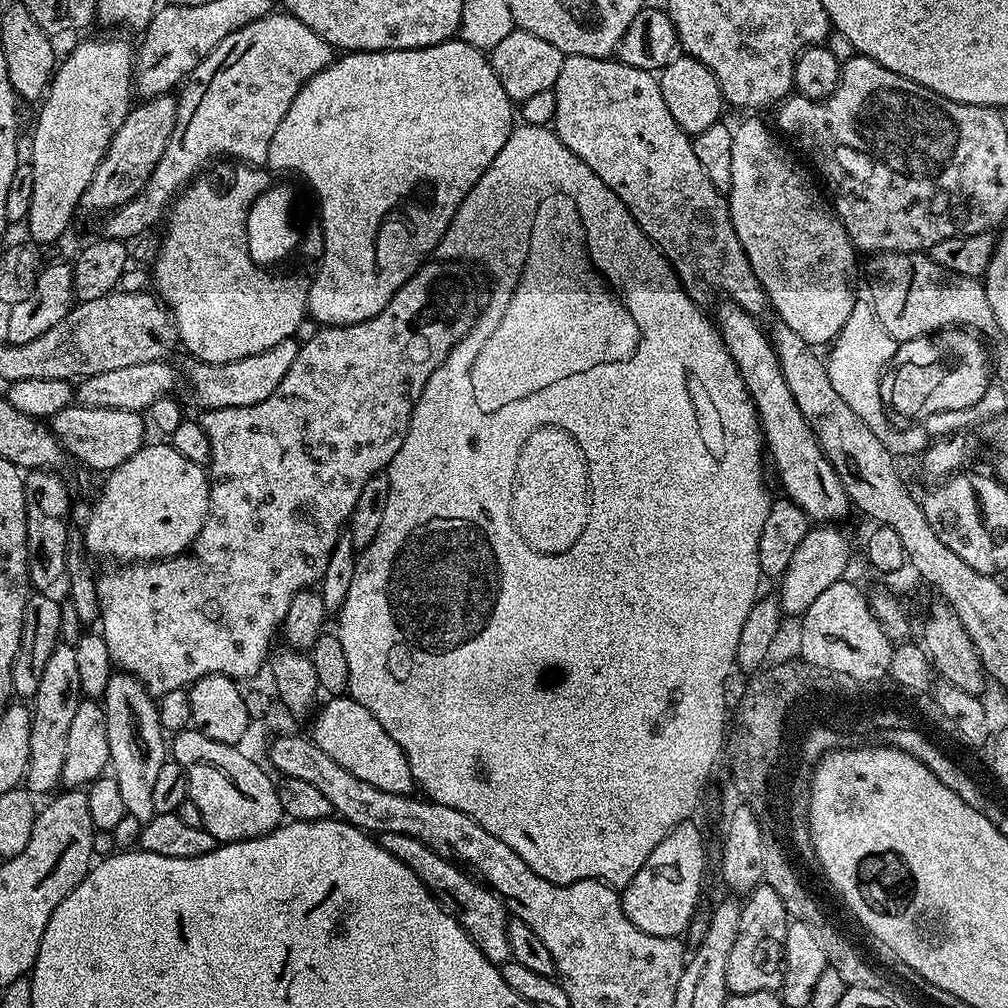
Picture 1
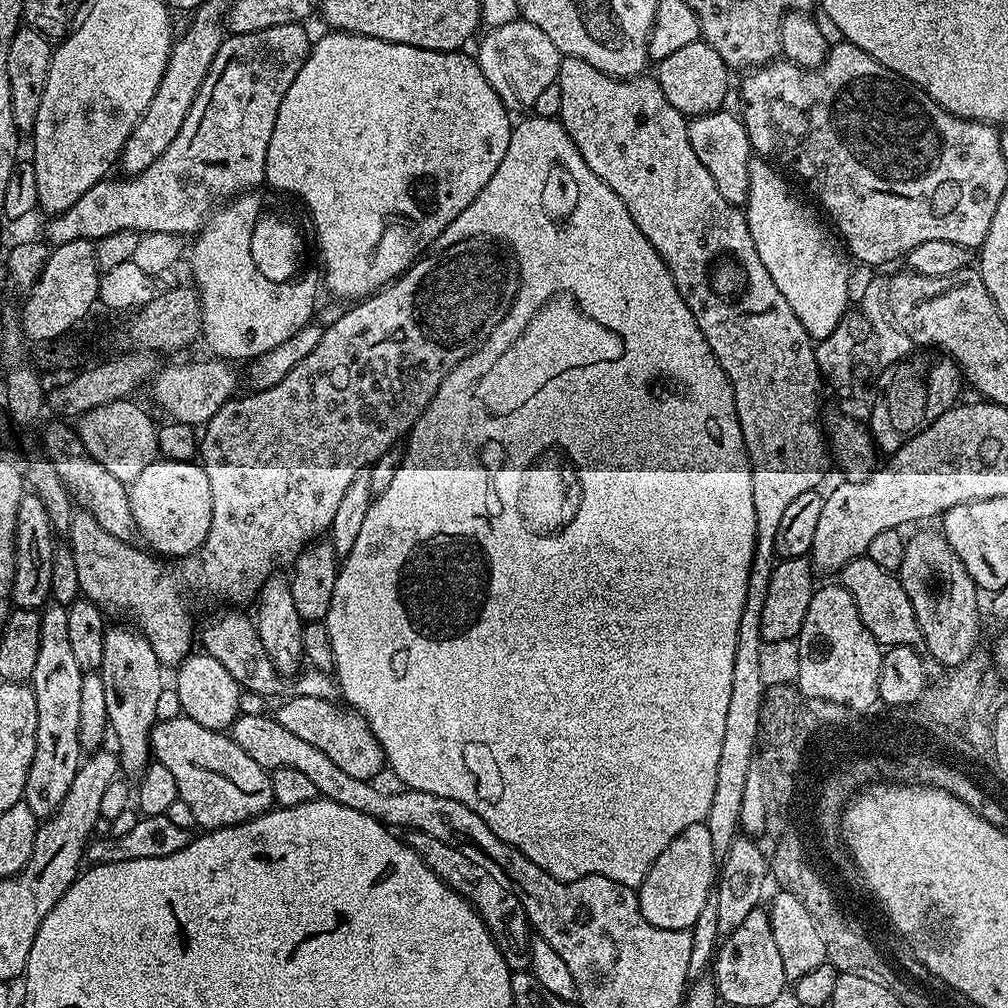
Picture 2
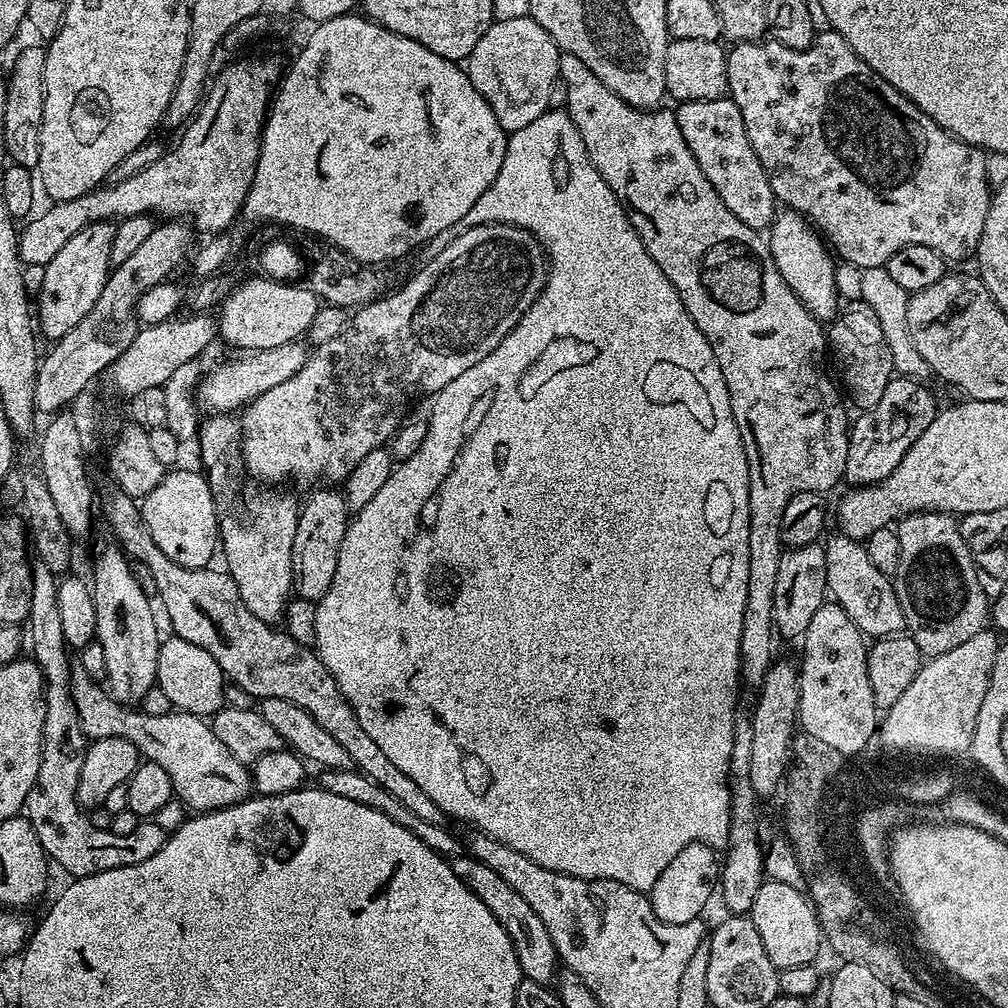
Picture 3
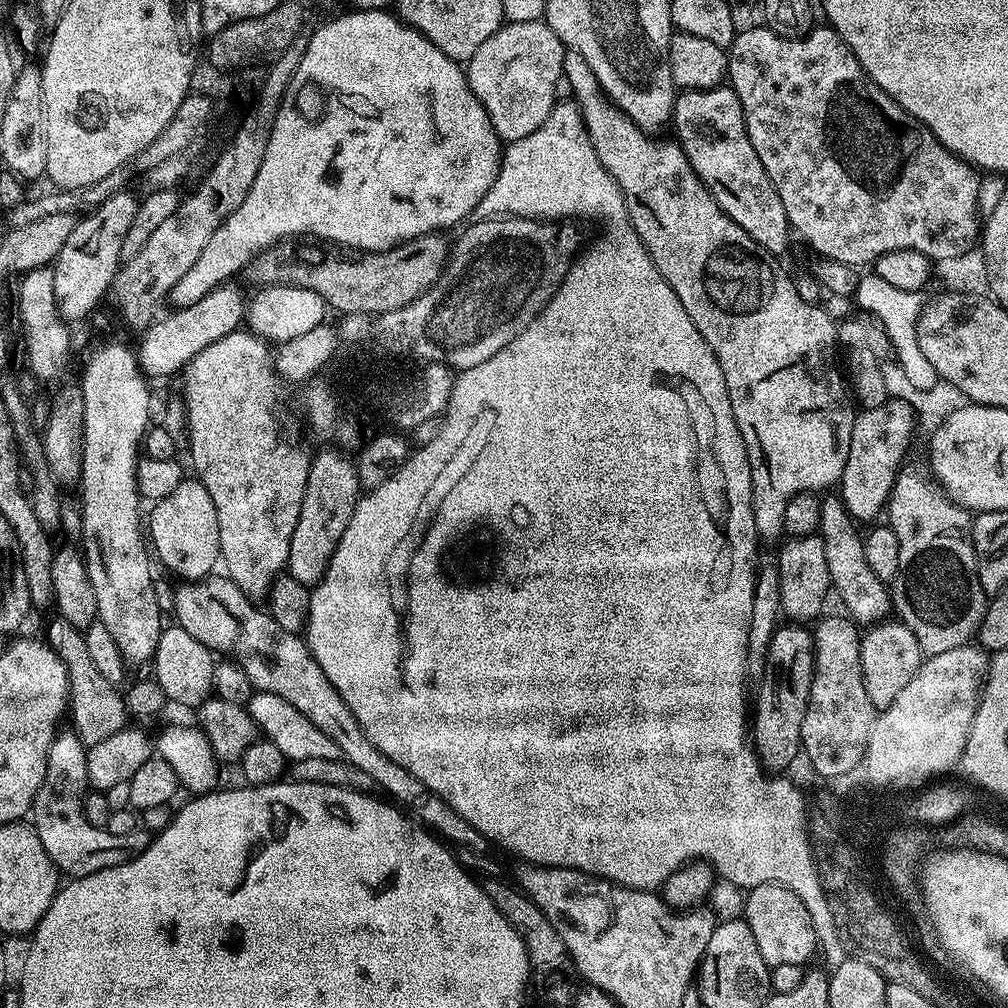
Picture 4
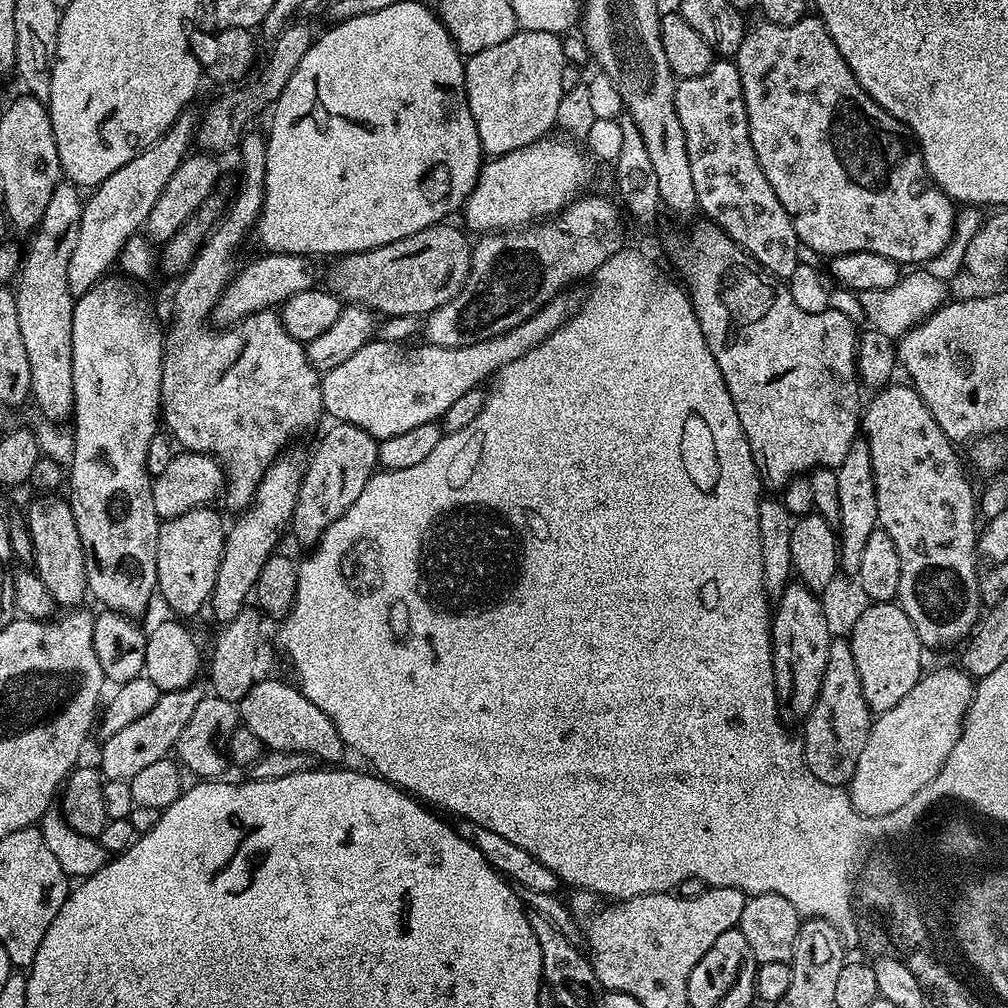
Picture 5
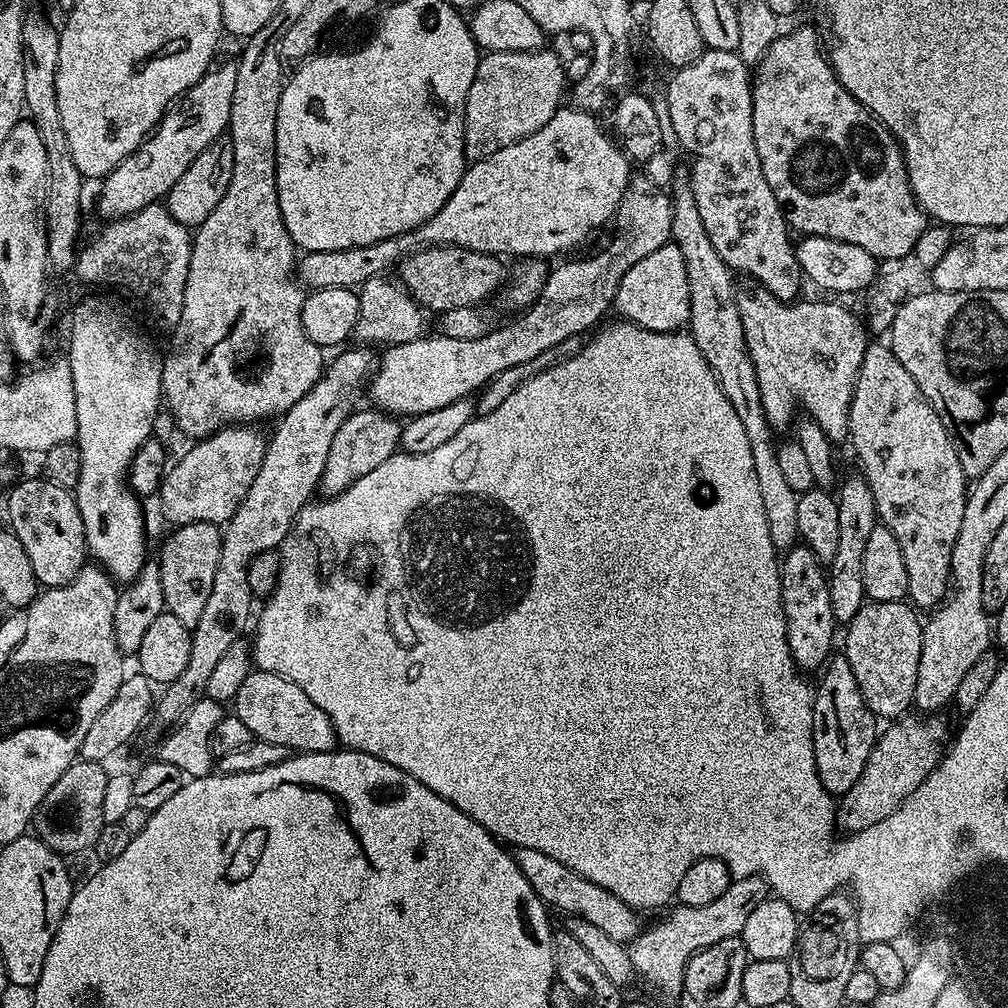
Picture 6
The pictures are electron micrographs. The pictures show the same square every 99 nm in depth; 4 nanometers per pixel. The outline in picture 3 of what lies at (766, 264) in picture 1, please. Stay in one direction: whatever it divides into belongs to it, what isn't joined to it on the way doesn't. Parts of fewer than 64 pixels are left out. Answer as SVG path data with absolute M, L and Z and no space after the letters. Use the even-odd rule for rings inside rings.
M780 210L776 213L772 227L767 229L766 239L770 254L774 258L774 266L778 266L778 274L782 274L782 278L786 278L786 286L790 286L790 290L794 290L797 298L804 303L804 309L821 322L831 321L838 312L838 307L836 308L837 261L834 259L833 253L830 251L823 235L809 221L805 220L800 213L791 210Z

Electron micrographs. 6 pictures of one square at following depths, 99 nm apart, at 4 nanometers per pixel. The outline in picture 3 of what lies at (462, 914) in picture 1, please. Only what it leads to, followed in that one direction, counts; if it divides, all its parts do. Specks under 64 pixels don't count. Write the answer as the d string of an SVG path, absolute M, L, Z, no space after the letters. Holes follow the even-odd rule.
M461 854L451 861L451 866L460 881L474 894L478 894L482 902L486 902L490 914L494 914L494 918L502 922L502 930L510 934L510 942L514 946L514 954L518 954L518 966L523 979L533 980L545 986L551 985L558 975L558 957L554 950L554 942L550 942L546 926L542 926L542 918L534 914L530 902L526 902L526 898L522 898L522 894L518 894L518 890L514 890L510 882L505 882L497 872L490 870L490 866L486 866L481 860Z

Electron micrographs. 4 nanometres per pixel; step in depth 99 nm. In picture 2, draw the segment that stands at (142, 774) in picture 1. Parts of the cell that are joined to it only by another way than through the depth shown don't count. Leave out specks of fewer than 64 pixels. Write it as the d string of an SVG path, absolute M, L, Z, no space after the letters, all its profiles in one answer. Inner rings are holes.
M109 627L104 634L99 674L106 690L108 728L116 735L120 766L125 773L140 774L150 763L152 729L156 727L156 703L166 686L165 669L150 642L135 627Z

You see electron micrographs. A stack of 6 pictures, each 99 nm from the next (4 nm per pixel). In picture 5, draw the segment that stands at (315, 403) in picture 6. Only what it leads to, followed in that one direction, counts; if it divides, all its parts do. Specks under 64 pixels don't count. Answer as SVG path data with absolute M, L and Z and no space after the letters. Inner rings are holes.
M281 454L268 467L262 482L258 482L252 503L237 515L240 517L233 524L231 521L227 525L222 558L218 562L218 578L214 578L210 601L210 612L212 608L220 622L231 622L249 603L262 566L277 551L280 535L289 531L294 506L298 502L298 490L304 481L305 465L288 455ZM193 682L182 690L160 693L158 702L154 710L150 710L150 714L130 722L130 726L118 730L114 738L103 741L99 745L101 748L98 767L104 773L104 779L129 781L145 766L165 759L175 749L182 730L186 730L194 710L198 710L198 702L202 702L205 695L206 688L204 689L200 682Z

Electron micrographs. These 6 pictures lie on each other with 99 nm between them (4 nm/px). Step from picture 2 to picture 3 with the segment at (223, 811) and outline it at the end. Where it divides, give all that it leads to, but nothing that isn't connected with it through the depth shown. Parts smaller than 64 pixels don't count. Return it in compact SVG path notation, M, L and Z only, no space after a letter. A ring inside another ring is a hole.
M79 666L72 668L72 697L74 706L78 706L80 725L89 741L102 738L126 738L129 740L140 751L141 757L147 763L162 766L162 770L166 770L166 774L170 774L173 793L193 813L213 812L219 808L247 800L249 796L253 795L252 773L249 765L238 762L238 758L234 758L234 754L230 754L230 750L226 750L226 746L222 746L222 742L218 742L218 734L214 734L211 723L205 717L175 710L151 716L135 707L120 704L103 683L90 678L88 671Z

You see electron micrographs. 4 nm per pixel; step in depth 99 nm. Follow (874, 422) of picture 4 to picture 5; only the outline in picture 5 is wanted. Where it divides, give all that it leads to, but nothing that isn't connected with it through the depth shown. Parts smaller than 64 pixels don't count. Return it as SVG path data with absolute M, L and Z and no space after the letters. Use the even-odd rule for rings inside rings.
M863 438L856 439L850 446L850 454L846 454L846 458L835 471L841 511L838 523L838 564L845 573L854 574L859 564L862 563L866 541L878 526L878 498L876 497L876 483L872 477L868 441Z

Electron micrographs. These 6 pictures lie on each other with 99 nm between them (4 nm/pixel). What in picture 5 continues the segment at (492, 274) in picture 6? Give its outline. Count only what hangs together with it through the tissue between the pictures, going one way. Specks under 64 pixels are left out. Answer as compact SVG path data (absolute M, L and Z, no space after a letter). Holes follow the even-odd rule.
M441 222L430 225L426 230L418 230L418 234L398 238L398 242L390 242L386 246L365 252L349 252L331 261L332 277L326 283L327 291L334 293L344 304L361 304L376 314L381 312L384 316L427 317L429 312L459 294L466 282L472 265L472 244L467 238L463 227L455 228L452 222Z

